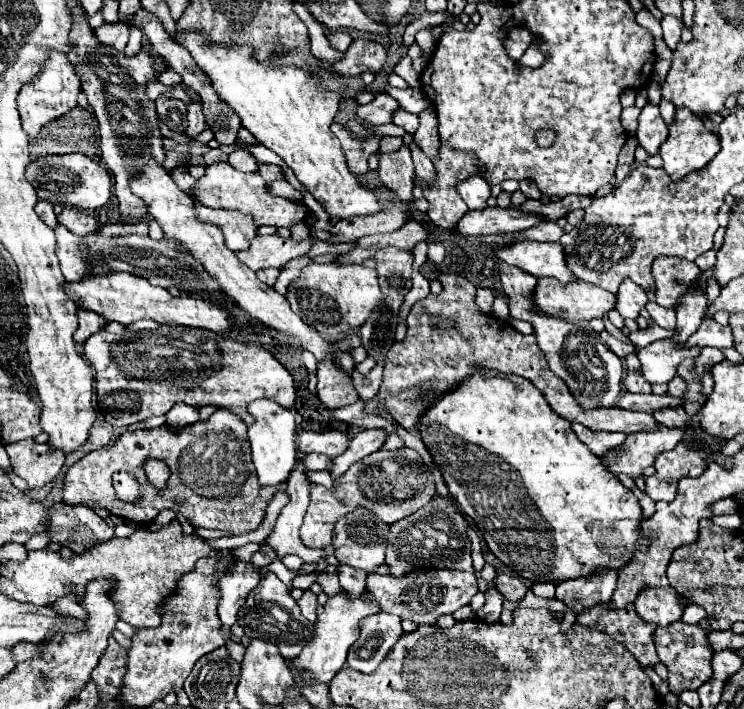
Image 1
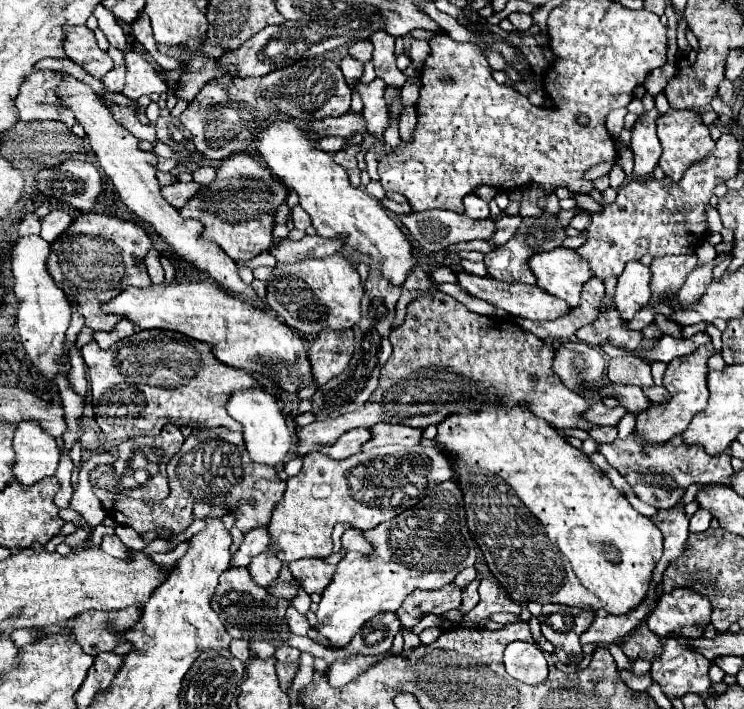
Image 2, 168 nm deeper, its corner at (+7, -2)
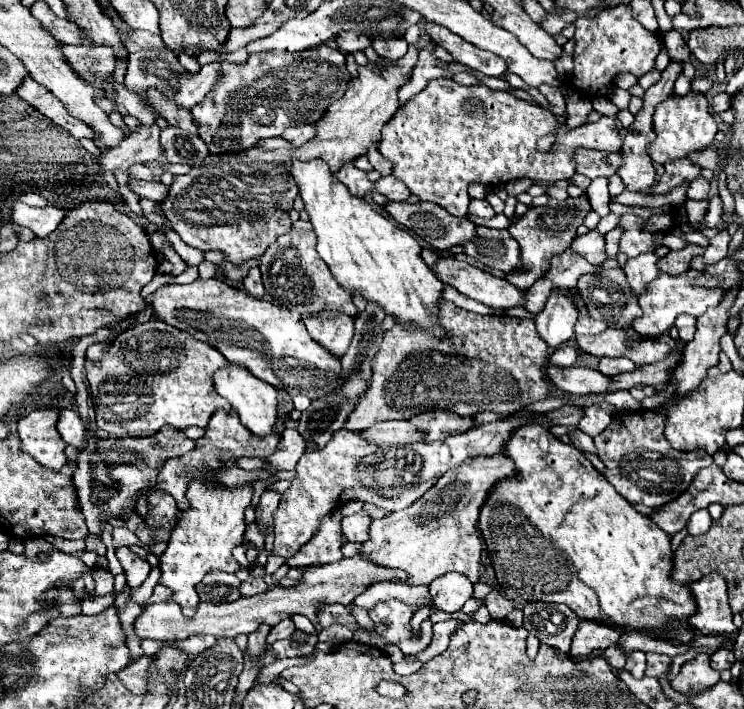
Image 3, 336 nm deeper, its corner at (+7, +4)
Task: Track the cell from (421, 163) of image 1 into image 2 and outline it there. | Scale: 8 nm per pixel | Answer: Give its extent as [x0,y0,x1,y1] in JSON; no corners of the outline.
[399,106,417,144]

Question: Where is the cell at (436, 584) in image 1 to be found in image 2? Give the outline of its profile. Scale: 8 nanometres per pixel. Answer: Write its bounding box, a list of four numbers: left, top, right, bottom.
[397,584,461,628]

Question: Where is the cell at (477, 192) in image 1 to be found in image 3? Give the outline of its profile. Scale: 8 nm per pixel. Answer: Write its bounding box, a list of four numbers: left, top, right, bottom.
[469,200,495,218]

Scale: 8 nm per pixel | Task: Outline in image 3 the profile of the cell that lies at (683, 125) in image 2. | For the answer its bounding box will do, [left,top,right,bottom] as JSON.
[649,92,717,164]

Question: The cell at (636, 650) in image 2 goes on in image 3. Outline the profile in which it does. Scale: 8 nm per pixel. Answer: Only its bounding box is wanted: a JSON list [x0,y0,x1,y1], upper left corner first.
[645,654,671,680]

